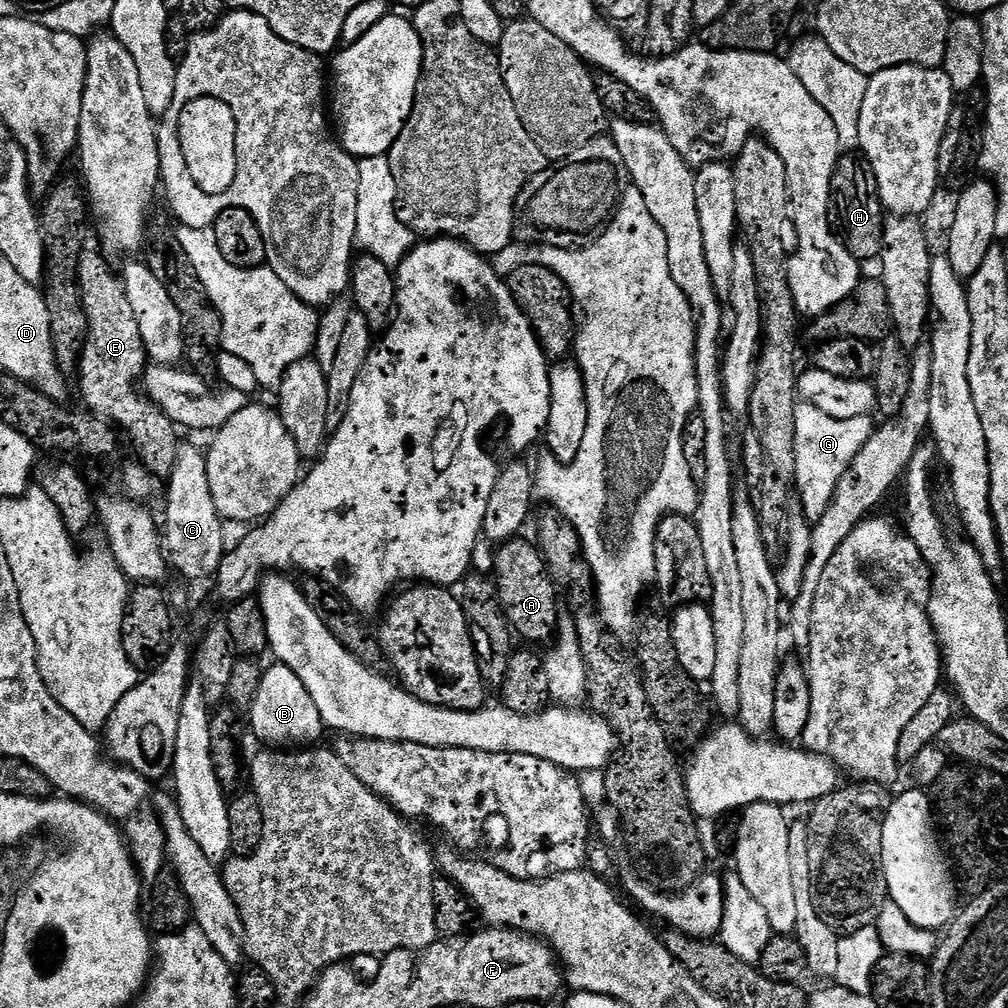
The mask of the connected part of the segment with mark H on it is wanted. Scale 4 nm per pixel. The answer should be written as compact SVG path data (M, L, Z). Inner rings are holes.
M844 154L836 162L832 175L832 203L830 223L846 250L855 260L875 261L884 248L884 222L886 209L880 201L878 182L874 178L872 163L862 154Z

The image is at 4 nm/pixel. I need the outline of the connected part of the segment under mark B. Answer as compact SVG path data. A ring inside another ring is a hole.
M273 663L273 668L264 672L260 685L256 688L256 697L252 700L252 732L268 746L312 746L320 735L326 732L324 719L314 706L314 698L302 686L302 678L294 674L284 664Z

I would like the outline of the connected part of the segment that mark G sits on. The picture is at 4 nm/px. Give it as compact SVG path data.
M800 402L797 403L794 414L794 454L796 455L796 488L802 490L807 484L825 484L824 493L820 500L808 500L804 504L804 516L809 522L822 518L835 494L842 474L854 462L866 442L874 431L872 416L862 418L830 418L830 414L822 414L814 406Z

